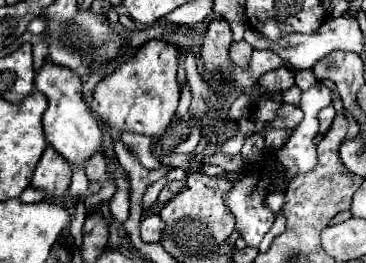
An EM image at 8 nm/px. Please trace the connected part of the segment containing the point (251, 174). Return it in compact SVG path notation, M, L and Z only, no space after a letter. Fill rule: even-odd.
M316 83L314 87L304 91L301 95L299 107L304 111L304 118L290 133L286 145L264 153L262 161L259 161L257 165L245 167L242 173L244 177L240 177L240 179L230 179L226 173L218 175L220 179L226 179L232 183L232 187L224 193L224 203L236 219L234 229L240 233L240 237L246 241L248 247L258 247L262 237L268 233L268 229L274 223L274 211L266 205L266 197L273 193L286 191L286 183L292 177L296 177L300 173L308 173L316 167L318 157L316 157L316 145L312 139L318 135L318 111L330 103L332 103L330 89L324 83ZM278 179L282 179L282 181L278 181Z

